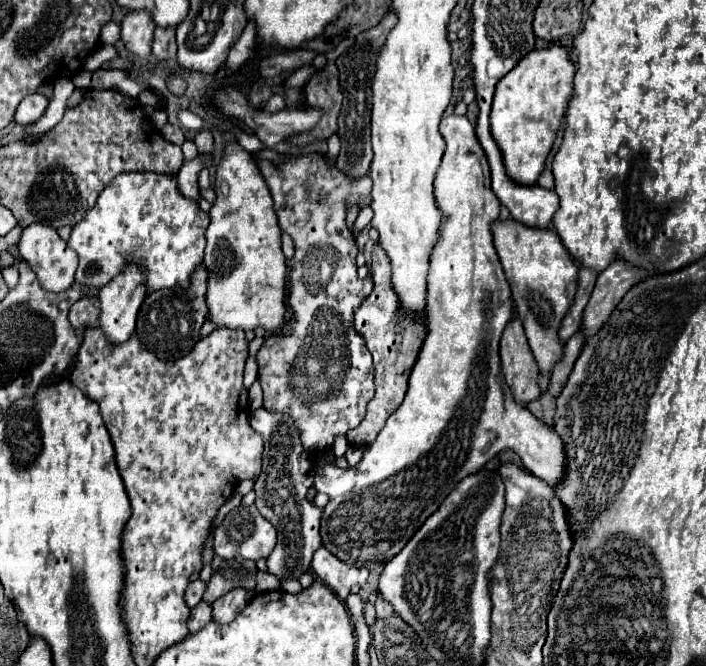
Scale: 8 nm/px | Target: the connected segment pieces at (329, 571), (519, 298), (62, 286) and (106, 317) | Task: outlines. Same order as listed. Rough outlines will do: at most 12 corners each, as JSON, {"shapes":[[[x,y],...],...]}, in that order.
{"shapes":[[[326,547],[314,553],[312,573],[342,601],[368,569],[338,561]],[[496,221],[540,375],[564,357],[558,331],[578,267],[552,229]],[[54,227],[22,231],[18,251],[42,289],[74,283],[78,255]],[[138,269],[100,289],[100,329],[130,339],[146,289]]]}

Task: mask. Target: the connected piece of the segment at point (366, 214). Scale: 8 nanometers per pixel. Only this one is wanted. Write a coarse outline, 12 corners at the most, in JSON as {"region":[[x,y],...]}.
{"region":[[362,207],[354,229],[362,231],[372,221],[372,209]]}

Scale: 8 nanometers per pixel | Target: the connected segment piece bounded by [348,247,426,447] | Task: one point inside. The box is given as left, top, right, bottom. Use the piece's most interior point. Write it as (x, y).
(394, 344)

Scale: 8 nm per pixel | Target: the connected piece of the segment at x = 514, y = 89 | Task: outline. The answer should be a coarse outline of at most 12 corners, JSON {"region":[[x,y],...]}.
{"region":[[558,43],[502,81],[490,133],[506,175],[534,185],[572,97]]}

